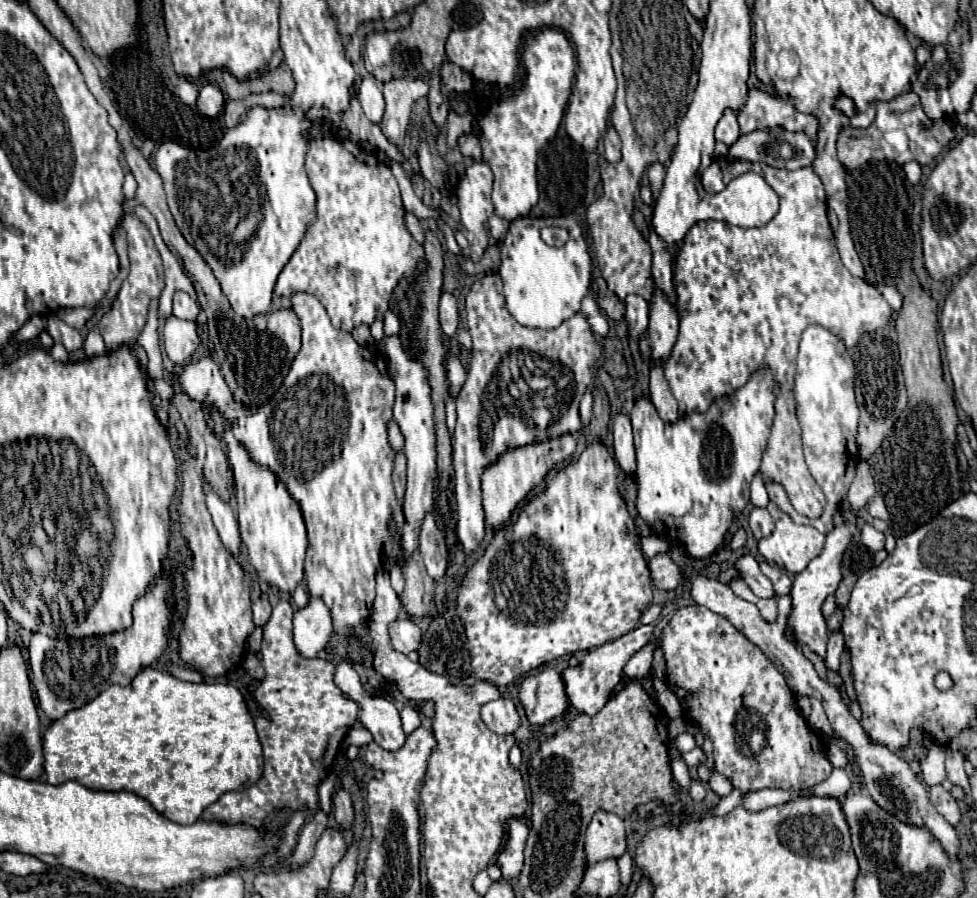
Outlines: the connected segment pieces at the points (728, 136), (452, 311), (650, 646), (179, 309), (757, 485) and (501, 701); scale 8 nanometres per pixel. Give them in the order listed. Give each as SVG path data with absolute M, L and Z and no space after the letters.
M726 110L720 122L716 124L716 140L724 142L726 146L732 146L738 138L740 138L740 132L738 132L736 116L732 114L732 110Z
M442 294L440 298L440 324L442 324L442 332L454 340L456 330L458 330L458 306L456 306L456 298L452 294Z
M659 640L648 643L628 660L628 664L624 668L624 674L628 678L638 678L640 680L640 678L650 674L650 664L652 664L654 650L658 643Z
M176 290L174 292L174 310L172 310L172 314L176 318L196 322L198 320L198 314L200 314L200 308L198 308L198 304L186 292Z
M756 474L756 478L752 480L750 484L750 502L756 506L756 508L766 508L768 506L768 494L766 494L766 486L760 478L760 474Z
M498 698L482 706L484 724L496 734L512 734L520 726L520 716L510 698Z

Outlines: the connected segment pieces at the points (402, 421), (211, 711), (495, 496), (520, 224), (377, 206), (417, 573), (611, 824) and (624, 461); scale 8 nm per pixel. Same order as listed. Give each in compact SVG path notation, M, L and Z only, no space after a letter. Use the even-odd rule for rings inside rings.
M388 336L384 340L384 354L388 362L388 372L396 382L396 416L404 438L406 438L406 458L408 458L408 488L404 496L404 534L402 534L402 552L400 562L406 554L410 554L418 546L418 528L426 512L432 510L434 504L434 480L436 480L436 430L434 430L434 404L430 382L426 382L426 366L414 362L400 348L398 336Z
M144 668L138 672L138 676L132 680L130 686L108 686L102 694L98 694L98 698L90 700L86 706L78 708L78 710L70 710L70 714L52 720L50 726L46 728L44 736L42 736L42 744L44 744L44 772L46 772L46 782L52 786L64 784L68 780L76 780L82 786L90 788L90 790L126 790L126 792L134 792L136 796L148 800L152 804L152 808L166 816L170 822L176 824L194 824L202 810L206 806L210 806L212 802L216 802L224 792L230 790L242 790L252 786L262 774L262 766L264 766L264 758L262 758L262 746L260 740L256 736L256 728L254 728L254 720L244 704L242 694L230 686L230 684L192 684L192 682L184 682L174 678L168 672L156 670L156 668Z
M562 436L556 440L508 450L496 464L486 468L482 474L482 504L484 504L486 524L488 526L504 524L510 518L512 510L528 496L528 492L534 486L538 486L558 462L564 462L566 458L570 458L574 450L576 450L576 440L564 440Z
M516 218L502 242L502 262L498 274L504 280L506 308L528 328L550 330L574 316L588 292L592 278L592 258L580 226L574 218ZM542 224L570 224L570 240L562 248L552 248L540 238Z
M332 136L310 142L304 166L316 192L316 210L300 246L278 276L274 292L282 298L290 298L296 292L314 294L326 308L332 326L344 332L352 332L360 324L370 326L374 320L384 318L394 288L402 278L414 276L424 258L422 246L412 238L404 224L406 210L400 200L398 182L390 176L390 168L384 162L378 162L374 154L364 152L350 140Z
M418 550L402 562L402 574L406 578L406 590L400 596L404 610L414 618L428 616L434 608L434 580L428 576Z
M598 810L586 830L584 854L586 866L594 866L608 858L620 858L626 850L624 822L606 810Z
M618 414L614 418L612 434L614 434L616 462L620 464L626 476L634 476L636 474L636 452L634 452L634 440L632 440L632 424L626 414Z

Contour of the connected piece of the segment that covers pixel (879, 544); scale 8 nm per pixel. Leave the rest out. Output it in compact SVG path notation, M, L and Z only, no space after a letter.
M864 524L864 526L860 528L860 534L862 534L862 542L864 542L872 552L884 550L884 534L878 532L874 526Z

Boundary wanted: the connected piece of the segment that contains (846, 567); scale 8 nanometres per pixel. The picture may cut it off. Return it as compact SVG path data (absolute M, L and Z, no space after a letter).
M856 538L848 546L848 550L844 554L844 560L842 560L842 574L844 576L842 576L842 582L836 590L836 602L840 606L846 606L854 582L858 580L860 574L864 574L870 568L872 568L872 552Z

